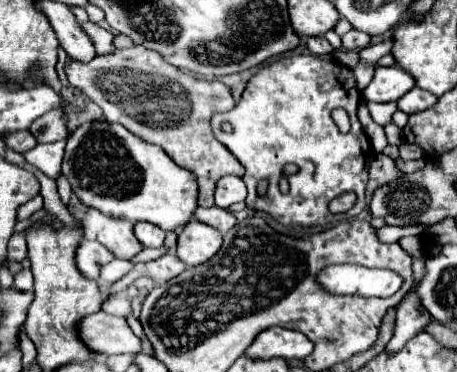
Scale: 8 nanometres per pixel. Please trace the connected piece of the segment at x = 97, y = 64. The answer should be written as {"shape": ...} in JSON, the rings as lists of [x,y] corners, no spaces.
{"shape":[[[134,45],[130,49],[116,49],[116,53],[106,53],[98,55],[88,63],[80,61],[70,61],[66,67],[66,77],[68,83],[76,89],[80,89],[86,97],[90,97],[106,115],[108,123],[120,123],[124,125],[130,133],[138,135],[140,139],[160,145],[172,161],[176,161],[180,167],[190,169],[198,177],[198,187],[200,187],[200,197],[198,205],[200,207],[212,207],[214,205],[214,189],[220,177],[224,175],[244,175],[242,163],[220,143],[216,141],[212,129],[210,129],[210,117],[220,111],[228,111],[234,107],[234,99],[230,89],[220,83],[220,81],[208,81],[208,79],[196,79],[188,73],[182,73],[174,65],[166,63],[162,55],[156,51],[144,49],[140,45]]]}

